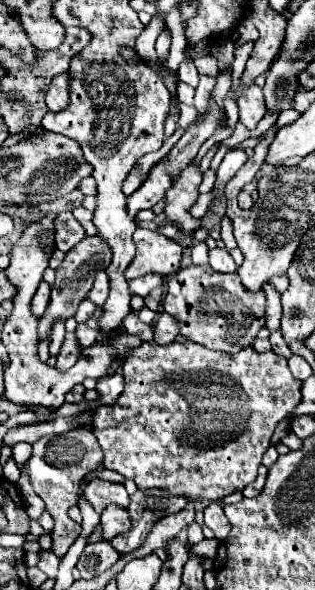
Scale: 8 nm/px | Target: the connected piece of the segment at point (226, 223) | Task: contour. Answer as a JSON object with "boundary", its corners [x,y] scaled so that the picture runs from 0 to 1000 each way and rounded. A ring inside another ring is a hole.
{"boundary":[[[708,366],[702,369],[702,407],[714,410],[721,424],[733,424],[733,420],[752,417],[746,414],[746,403],[740,403],[740,373],[727,366]]]}

